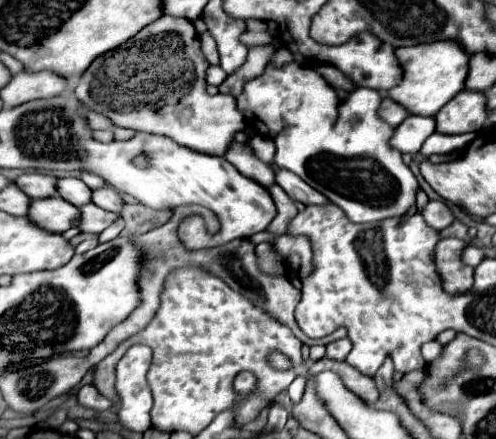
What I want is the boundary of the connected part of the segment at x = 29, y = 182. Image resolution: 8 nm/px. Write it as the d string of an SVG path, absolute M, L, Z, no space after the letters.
M24 173L14 183L30 195L30 199L46 199L56 195L56 177L42 175L42 173Z

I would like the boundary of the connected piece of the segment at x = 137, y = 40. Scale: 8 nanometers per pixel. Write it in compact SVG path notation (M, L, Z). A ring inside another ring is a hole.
M164 15L154 23L140 29L132 39L122 43L118 49L112 49L100 55L80 77L76 87L76 97L90 107L114 121L116 127L130 127L136 131L166 135L174 139L178 145L190 147L198 153L218 155L222 157L234 141L234 135L246 127L244 115L236 107L234 97L226 97L222 93L208 95L206 93L206 75L208 61L200 51L200 41L194 25L188 19L178 19ZM174 93L186 93L174 103Z

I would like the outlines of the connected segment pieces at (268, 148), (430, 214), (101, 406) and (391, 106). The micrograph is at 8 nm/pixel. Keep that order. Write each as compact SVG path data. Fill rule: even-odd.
M252 137L250 139L250 149L252 149L252 153L260 159L260 161L264 161L264 163L268 163L268 165L272 165L274 167L274 143L272 143L272 139L264 139L264 137Z
M428 201L428 205L422 211L422 217L436 231L442 231L442 229L450 227L454 223L454 219L456 219L454 213L442 201Z
M93 384L82 386L76 395L76 399L78 399L78 405L92 409L92 411L98 411L98 413L106 411L112 405L110 399L106 399Z
M382 99L382 107L378 109L378 115L382 115L382 119L384 119L390 127L398 127L408 113L406 113L406 109L402 109L400 105L396 105L392 99Z

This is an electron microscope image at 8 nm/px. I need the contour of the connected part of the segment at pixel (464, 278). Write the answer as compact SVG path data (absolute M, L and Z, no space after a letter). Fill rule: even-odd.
M442 239L436 245L436 271L442 277L442 289L446 293L466 293L472 287L474 269L460 261L460 253L466 247L466 241L460 239Z

